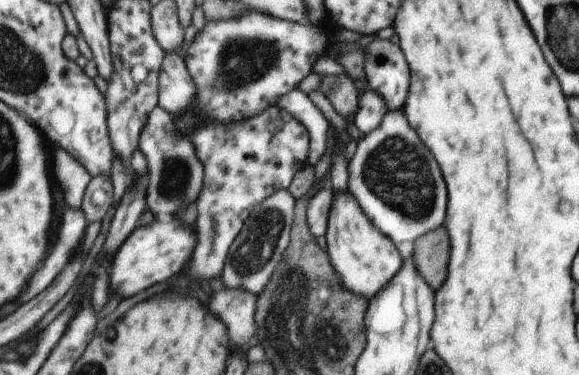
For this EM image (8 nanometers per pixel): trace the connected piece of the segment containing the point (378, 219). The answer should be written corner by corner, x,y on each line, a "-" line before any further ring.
388,109
378,126
358,139
355,151
347,162
347,190
355,196
373,225
390,237
394,244
413,242
444,222
444,180
438,174
432,154
418,140
416,130
400,109

